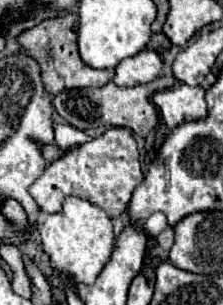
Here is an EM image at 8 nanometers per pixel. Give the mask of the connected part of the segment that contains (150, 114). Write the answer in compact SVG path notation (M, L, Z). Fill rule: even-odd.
M159 76L157 80L153 80L149 84L139 84L133 88L119 88L113 82L109 82L101 88L73 88L73 90L59 92L53 98L53 108L67 124L75 126L77 130L93 130L93 128L101 128L101 126L105 126L105 128L125 126L145 138L157 124L157 110L151 100L153 94L157 90L171 88L173 82L175 82L173 76L169 76L169 78Z

